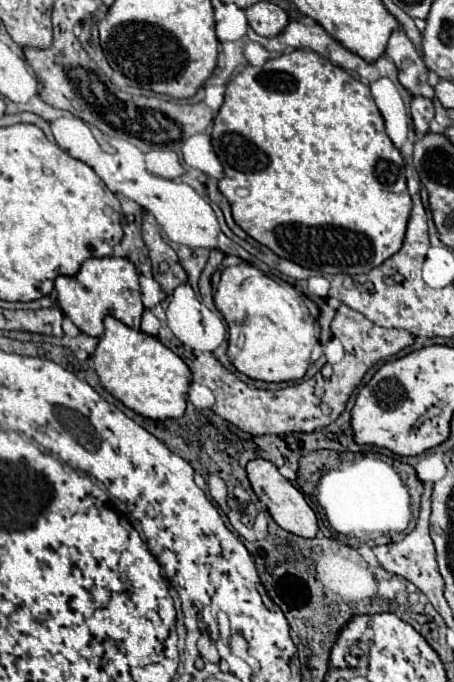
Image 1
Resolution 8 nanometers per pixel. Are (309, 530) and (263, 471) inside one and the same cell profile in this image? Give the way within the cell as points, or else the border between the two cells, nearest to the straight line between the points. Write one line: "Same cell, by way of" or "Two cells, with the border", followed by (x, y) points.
Same cell, by way of (307, 525)

